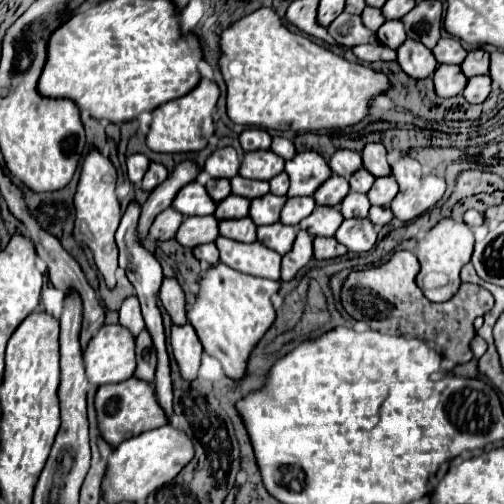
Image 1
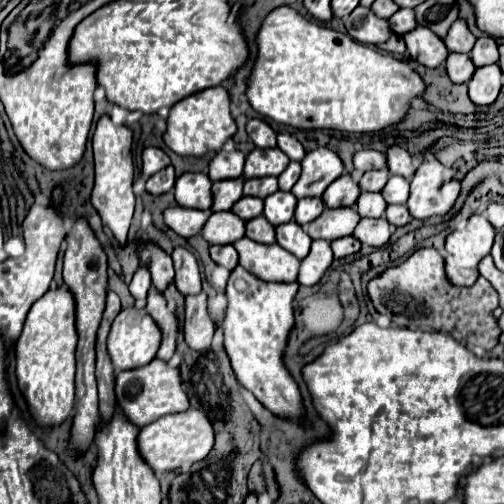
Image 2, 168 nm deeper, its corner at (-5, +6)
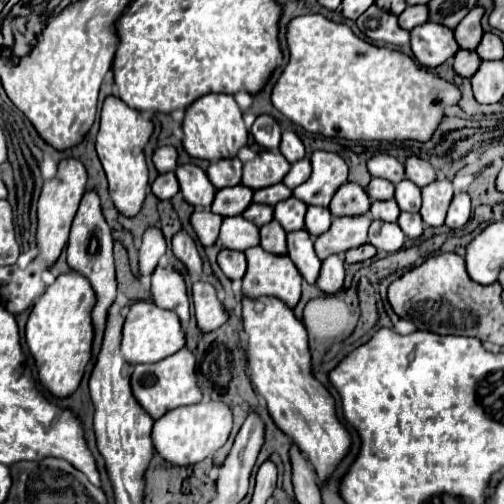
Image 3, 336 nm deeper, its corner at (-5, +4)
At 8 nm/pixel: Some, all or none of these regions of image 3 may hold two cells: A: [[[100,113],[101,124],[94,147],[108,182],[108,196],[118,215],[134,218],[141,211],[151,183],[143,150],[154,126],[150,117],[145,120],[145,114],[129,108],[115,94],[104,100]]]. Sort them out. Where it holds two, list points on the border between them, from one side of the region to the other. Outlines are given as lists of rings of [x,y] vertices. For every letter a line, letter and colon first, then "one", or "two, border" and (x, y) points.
A: one

